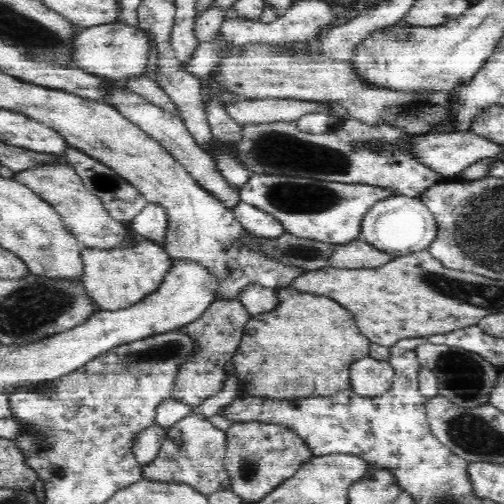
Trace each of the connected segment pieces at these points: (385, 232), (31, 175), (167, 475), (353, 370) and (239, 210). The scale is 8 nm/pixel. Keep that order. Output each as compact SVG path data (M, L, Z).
M398 194L378 201L367 210L359 238L378 250L390 254L407 255L427 249L434 242L438 232L439 227L436 224L435 215L428 210L419 197L410 198Z
M68 162L41 163L40 166L32 166L28 170L17 171L14 177L18 182L33 190L40 198L43 198L50 206L56 209L64 228L72 233L76 240L86 247L112 248L124 246L133 242L130 230L122 221L110 216L103 202L88 192L79 174L76 174L74 166Z
M188 414L167 429L165 440L166 444L160 448L156 458L142 466L144 478L158 482L188 483L204 495L231 488L231 479L224 466L226 431L212 425L202 414Z
M370 356L353 362L349 370L351 389L360 399L381 396L392 388L394 369L388 361Z
M238 201L233 213L236 220L251 234L265 238L280 238L285 233L283 226L274 217L252 204Z

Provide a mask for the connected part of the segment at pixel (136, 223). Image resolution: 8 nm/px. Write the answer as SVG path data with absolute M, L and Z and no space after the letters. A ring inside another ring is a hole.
M150 202L129 223L139 237L161 243L167 232L167 210L159 203Z

